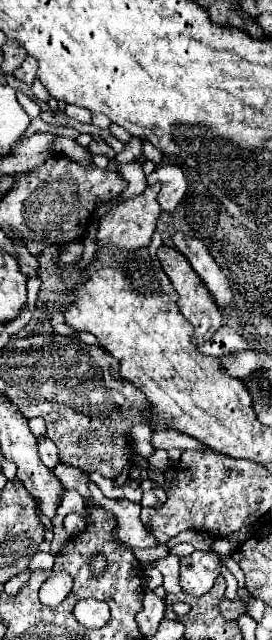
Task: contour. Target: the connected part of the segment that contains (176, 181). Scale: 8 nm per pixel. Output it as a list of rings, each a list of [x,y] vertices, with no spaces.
[[[159,165],[151,175],[147,175],[147,181],[149,185],[155,181],[161,183],[159,205],[163,211],[173,211],[187,191],[187,179],[177,165]]]

